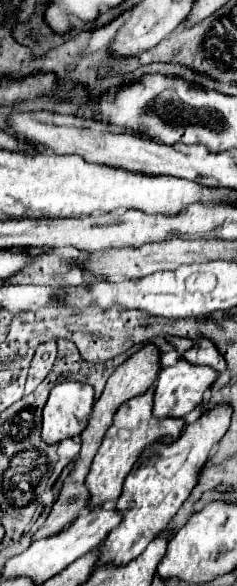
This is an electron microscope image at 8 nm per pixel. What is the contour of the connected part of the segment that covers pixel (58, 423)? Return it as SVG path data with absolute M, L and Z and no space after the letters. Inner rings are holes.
M64 382L50 390L48 402L42 410L42 440L58 444L64 438L80 434L94 406L94 388L84 382Z

